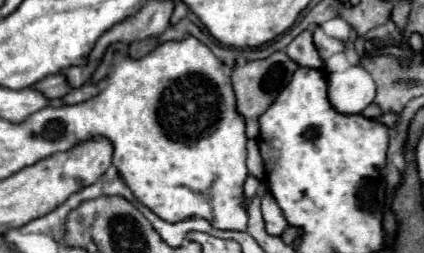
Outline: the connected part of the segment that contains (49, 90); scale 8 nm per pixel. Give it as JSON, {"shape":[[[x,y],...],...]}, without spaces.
{"shape":[[[66,74],[48,76],[46,80],[42,80],[42,82],[34,84],[34,88],[36,88],[36,90],[40,90],[40,92],[42,92],[44,96],[48,96],[48,98],[64,98],[64,96],[72,90],[72,86],[70,86],[70,82],[68,82]]]}

